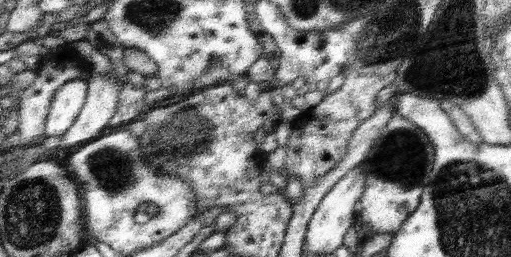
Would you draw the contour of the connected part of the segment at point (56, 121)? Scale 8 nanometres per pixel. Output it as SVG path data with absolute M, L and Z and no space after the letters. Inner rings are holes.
M73 79L55 91L46 118L45 136L59 136L70 130L86 103L88 89L88 81Z

